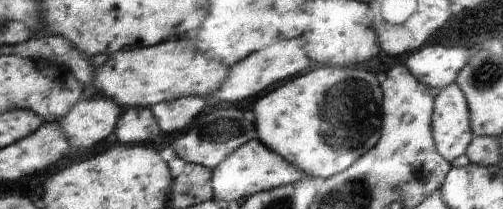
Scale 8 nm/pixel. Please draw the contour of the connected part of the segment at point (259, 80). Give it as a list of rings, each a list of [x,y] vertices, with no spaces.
[[[304,37],[289,39],[288,41],[276,41],[266,49],[261,49],[245,60],[230,66],[229,80],[213,96],[220,101],[240,101],[254,97],[261,91],[268,89],[278,81],[284,81],[288,77],[300,75],[310,65],[309,50],[306,49]]]

